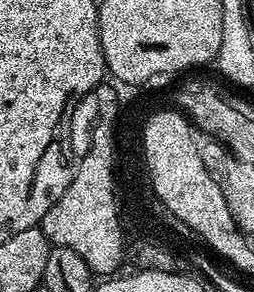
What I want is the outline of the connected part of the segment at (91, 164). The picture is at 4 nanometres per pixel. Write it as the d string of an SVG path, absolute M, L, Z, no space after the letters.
M109 84L102 85L95 98L105 103L99 108L99 117L93 126L93 143L76 163L71 184L42 216L39 225L50 247L71 248L95 276L103 276L121 263L121 238L117 218L113 218L113 193L109 190L109 114L113 114L118 104L114 87Z

